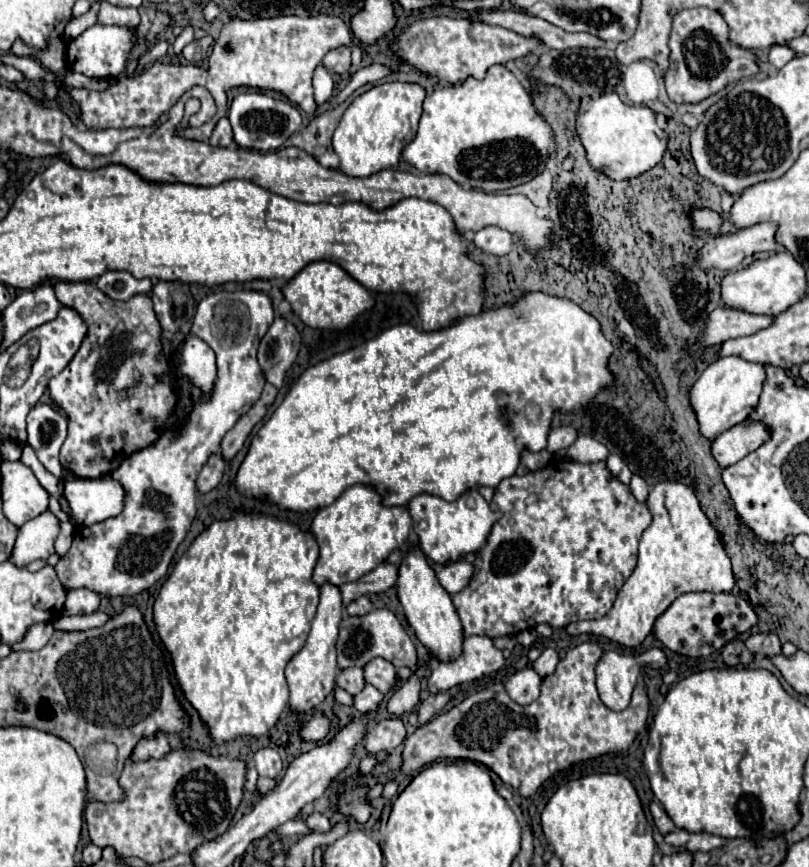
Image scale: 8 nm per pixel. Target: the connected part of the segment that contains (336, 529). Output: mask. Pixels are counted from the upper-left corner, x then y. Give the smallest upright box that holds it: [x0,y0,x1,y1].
[310,486,412,586]

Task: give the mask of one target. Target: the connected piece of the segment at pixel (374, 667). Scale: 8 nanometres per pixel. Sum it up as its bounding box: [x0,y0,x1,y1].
[364,658,396,694]

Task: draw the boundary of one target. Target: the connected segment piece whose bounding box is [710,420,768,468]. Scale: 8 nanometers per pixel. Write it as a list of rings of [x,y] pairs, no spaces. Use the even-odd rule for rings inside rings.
[[[744,420],[742,424],[720,434],[712,442],[710,450],[714,460],[720,464],[720,468],[728,468],[738,460],[742,460],[748,452],[756,450],[766,440],[768,440],[768,430],[764,424]]]

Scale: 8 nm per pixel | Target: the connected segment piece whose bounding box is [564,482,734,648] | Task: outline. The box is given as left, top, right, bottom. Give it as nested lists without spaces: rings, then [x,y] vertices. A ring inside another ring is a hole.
[[[658,482],[650,490],[646,506],[652,514],[652,524],[642,534],[638,564],[634,572],[620,588],[610,612],[600,620],[580,620],[576,624],[566,624],[564,630],[570,636],[592,632],[626,648],[636,648],[652,632],[654,620],[678,596],[702,590],[714,594],[732,590],[734,574],[722,538],[708,522],[690,486],[682,482]]]

